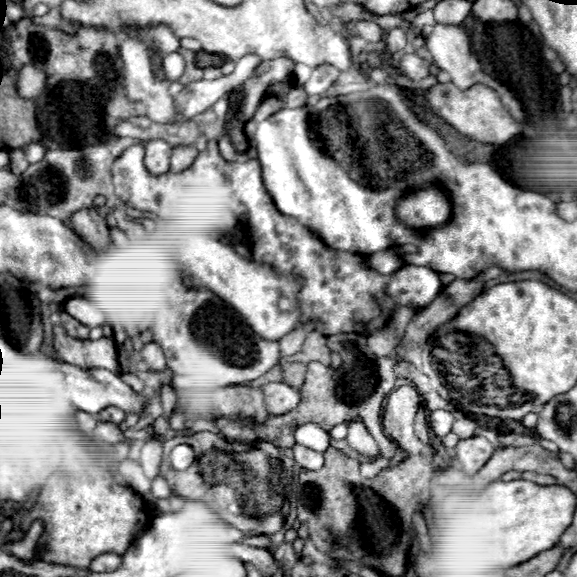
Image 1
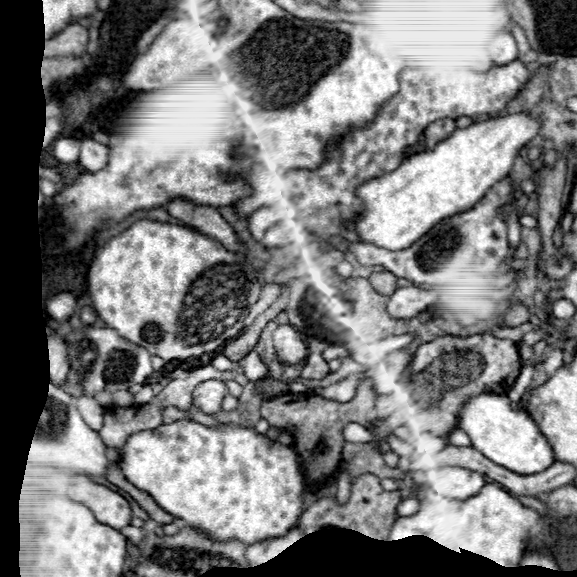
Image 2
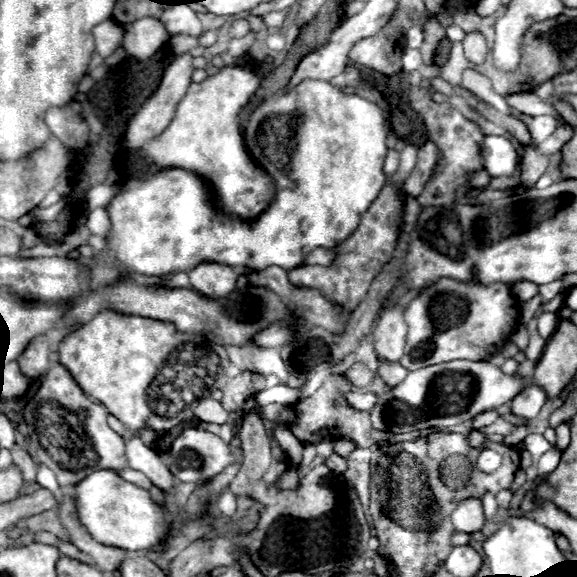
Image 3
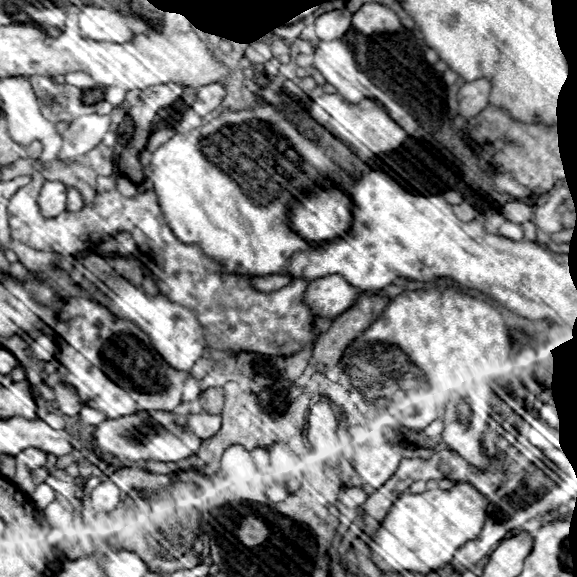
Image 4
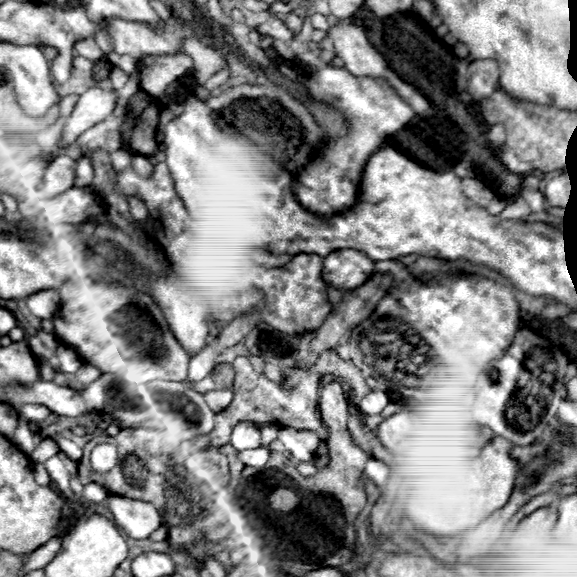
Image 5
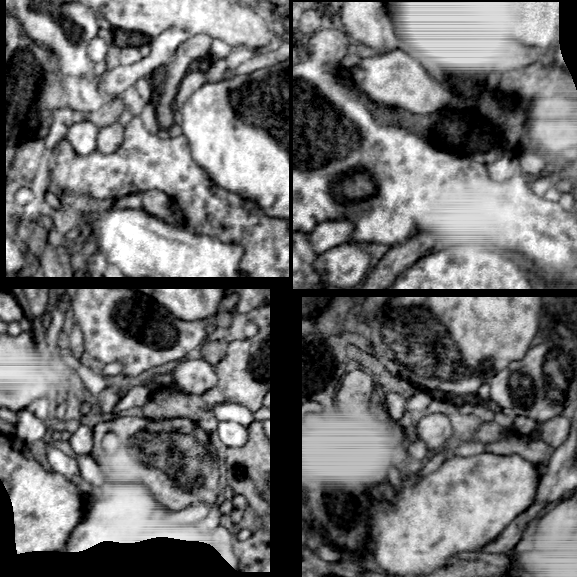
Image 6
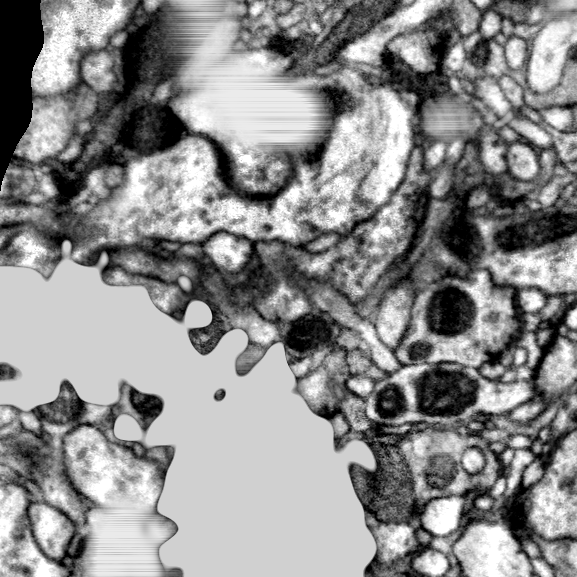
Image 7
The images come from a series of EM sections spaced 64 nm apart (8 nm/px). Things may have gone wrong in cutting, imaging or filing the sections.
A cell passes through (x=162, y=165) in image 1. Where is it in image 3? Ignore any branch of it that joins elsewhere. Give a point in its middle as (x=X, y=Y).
(x=501, y=160)

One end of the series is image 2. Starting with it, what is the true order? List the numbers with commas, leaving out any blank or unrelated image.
2, 6, 1, 4, 5, 7, 3

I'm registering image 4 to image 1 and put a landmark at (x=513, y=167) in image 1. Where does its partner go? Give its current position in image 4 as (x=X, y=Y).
(x=409, y=170)

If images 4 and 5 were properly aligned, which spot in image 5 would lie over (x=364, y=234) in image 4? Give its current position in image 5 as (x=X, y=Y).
(x=376, y=207)

